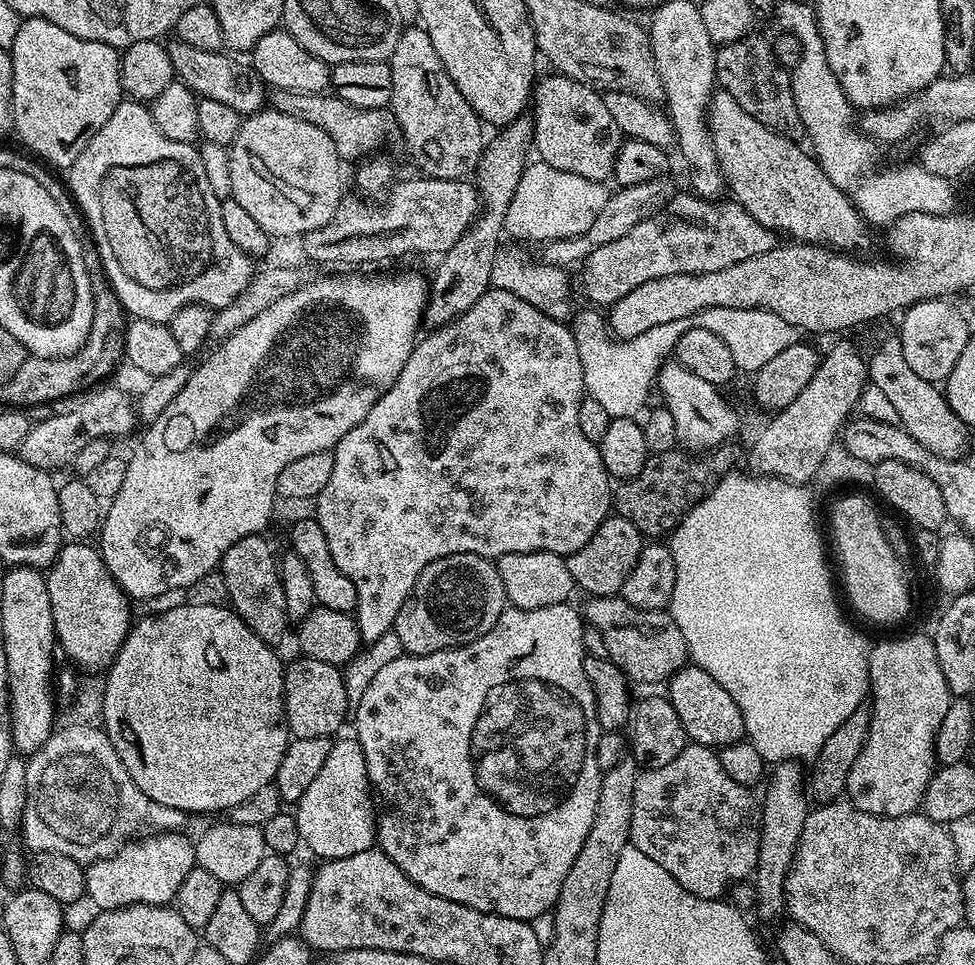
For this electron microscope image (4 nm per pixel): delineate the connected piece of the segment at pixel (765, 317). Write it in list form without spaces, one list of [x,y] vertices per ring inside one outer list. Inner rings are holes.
[[[707,308],[692,317],[690,324],[694,328],[710,330],[710,334],[718,334],[718,338],[726,342],[730,355],[740,370],[755,370],[766,366],[770,358],[782,354],[782,350],[787,350],[802,340],[799,328],[790,326],[790,322],[782,322],[778,314],[770,314],[757,308]]]

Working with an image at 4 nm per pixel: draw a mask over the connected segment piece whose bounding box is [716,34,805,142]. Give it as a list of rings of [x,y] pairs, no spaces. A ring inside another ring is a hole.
[[[749,34],[717,47],[716,83],[746,110],[746,114],[750,114],[750,118],[758,118],[762,126],[782,134],[787,140],[803,141],[804,127],[798,105],[794,102],[792,73],[778,62],[778,58],[774,58],[771,43],[756,35]],[[752,104],[756,104],[756,108]]]

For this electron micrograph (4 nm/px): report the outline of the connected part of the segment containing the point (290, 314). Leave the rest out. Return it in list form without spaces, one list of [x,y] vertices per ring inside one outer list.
[[[400,272],[397,276],[320,276],[317,280],[301,283],[290,294],[278,298],[274,306],[266,306],[258,318],[250,318],[246,326],[236,332],[223,337],[220,344],[197,368],[193,367],[188,373],[186,386],[178,390],[178,398],[158,414],[153,424],[147,425],[143,430],[144,437],[136,444],[132,456],[127,457],[126,478],[118,494],[107,505],[102,516],[102,523],[98,533],[98,547],[104,565],[118,582],[120,589],[133,601],[152,600],[155,596],[164,596],[175,588],[186,590],[198,578],[207,572],[217,571],[220,560],[238,542],[238,538],[255,536],[265,531],[264,527],[272,520],[272,500],[276,496],[276,483],[278,474],[282,474],[282,466],[294,462],[294,458],[303,458],[305,454],[314,454],[314,450],[332,450],[341,438],[394,386],[398,374],[402,374],[402,366],[410,358],[413,348],[418,343],[416,331],[422,328],[424,305],[428,300],[429,281],[416,272]]]

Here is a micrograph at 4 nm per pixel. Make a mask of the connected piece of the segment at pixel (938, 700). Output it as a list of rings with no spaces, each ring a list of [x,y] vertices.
[[[900,636],[897,640],[873,643],[868,653],[868,682],[872,717],[854,766],[850,766],[850,778],[846,789],[847,799],[866,814],[875,816],[910,816],[923,805],[926,786],[930,786],[932,773],[936,771],[936,735],[942,718],[953,702],[946,678],[942,678],[942,666],[938,666],[938,654],[932,644],[932,636]]]

